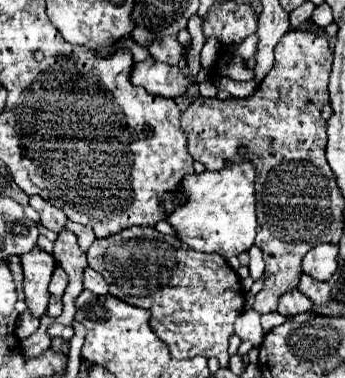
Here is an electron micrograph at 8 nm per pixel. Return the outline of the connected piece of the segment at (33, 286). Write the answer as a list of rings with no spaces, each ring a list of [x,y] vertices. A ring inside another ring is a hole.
[[[35,247],[31,253],[21,255],[21,263],[25,273],[25,303],[33,317],[43,317],[49,303],[47,285],[55,269],[55,259],[53,255]]]

